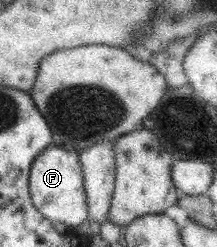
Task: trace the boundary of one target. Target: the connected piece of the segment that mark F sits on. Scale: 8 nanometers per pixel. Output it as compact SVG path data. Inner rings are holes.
M60 147L44 148L32 160L28 190L33 206L52 223L63 223L69 229L88 219L86 194L83 187L82 167L77 152Z

